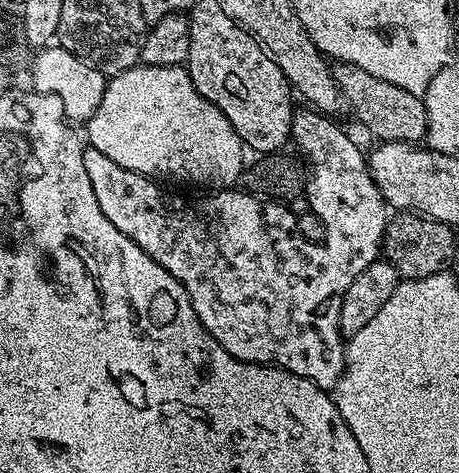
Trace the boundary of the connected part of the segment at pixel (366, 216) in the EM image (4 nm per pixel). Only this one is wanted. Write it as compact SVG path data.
M314 108L303 109L307 110L296 109L292 113L291 142L294 145L299 145L299 150L303 153L301 158L305 163L305 199L307 198L312 212L319 217L319 222L323 225L324 238L320 246L307 240L295 229L295 218L290 211L291 208L277 200L264 198L245 190L239 192L237 188L200 194L201 196L197 198L182 198L179 194L170 194L169 191L162 190L159 187L162 185L154 178L149 178L145 174L138 174L129 168L121 168L121 164L113 164L113 160L109 160L109 156L105 156L105 152L97 152L97 148L90 145L84 149L83 159L85 160L85 173L89 175L89 184L93 184L93 196L97 196L97 204L101 204L101 212L105 212L105 216L109 216L111 223L115 227L121 228L121 232L125 232L125 236L129 236L129 240L133 240L133 244L140 246L149 257L157 260L157 264L161 264L161 268L168 270L183 285L201 324L211 333L213 340L217 340L217 344L221 344L221 348L225 348L225 352L229 352L233 357L241 359L243 362L279 366L282 370L293 372L297 376L317 384L321 389L331 392L338 387L347 363L345 339L342 332L339 331L343 293L345 288L349 288L349 284L353 284L353 280L357 280L357 276L361 276L361 272L365 272L365 268L369 268L369 264L373 264L380 257L383 234L387 230L389 221L389 207L371 176L366 155L362 154L356 142L328 115L321 114Z

